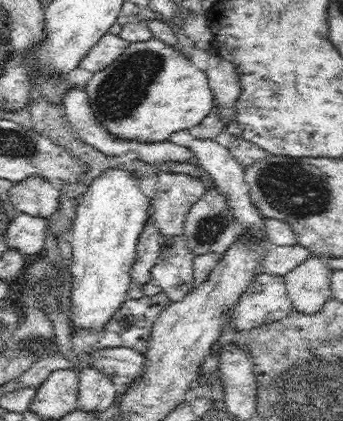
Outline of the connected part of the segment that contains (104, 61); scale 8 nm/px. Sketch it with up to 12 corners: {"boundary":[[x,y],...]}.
{"boundary":[[105,33],[78,67],[99,72],[117,60],[129,43]]}

